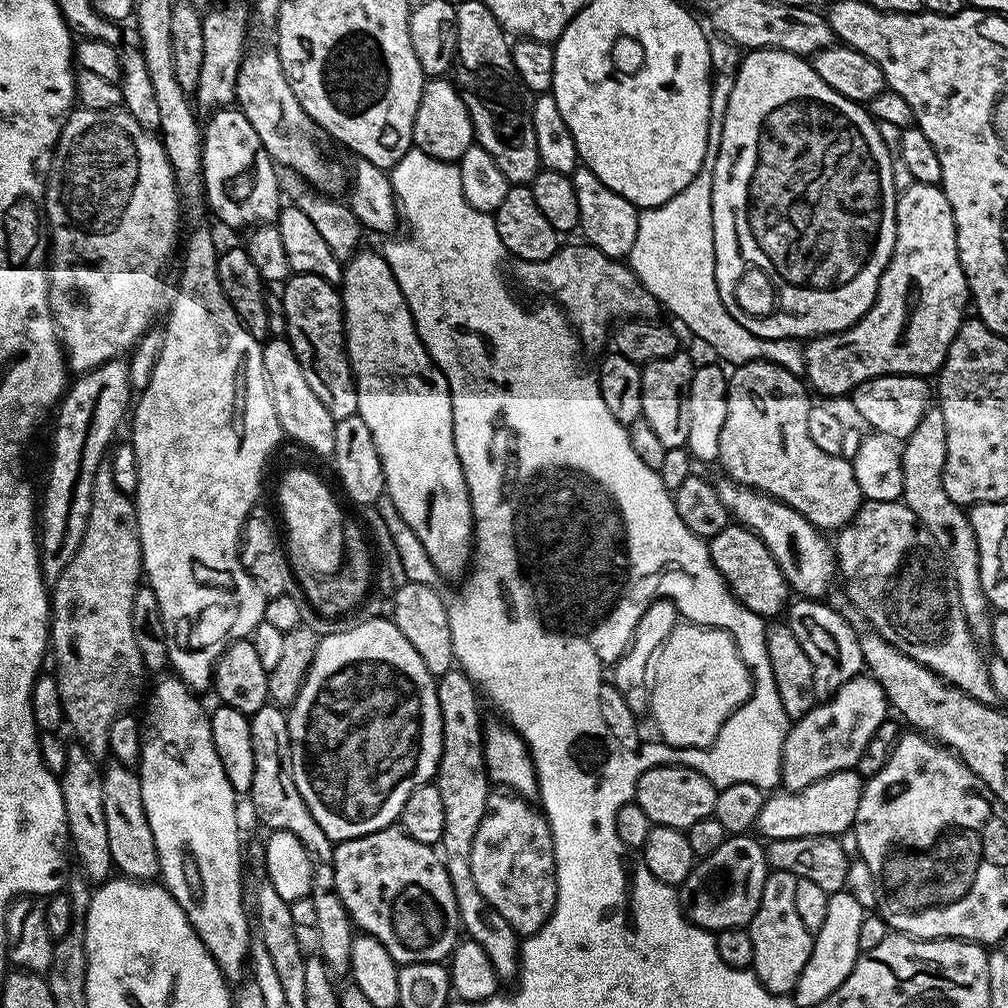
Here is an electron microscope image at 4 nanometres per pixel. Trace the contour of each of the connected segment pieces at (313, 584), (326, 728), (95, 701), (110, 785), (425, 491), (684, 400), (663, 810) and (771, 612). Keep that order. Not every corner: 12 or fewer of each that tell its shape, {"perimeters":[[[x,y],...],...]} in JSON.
{"perimeters":[[[345,519],[344,564],[332,576],[295,569],[306,604],[344,616],[372,588],[373,545]],[[391,619],[325,635],[286,712],[333,842],[436,775],[436,680]],[[94,478],[78,554],[50,588],[64,718],[109,755],[146,669],[133,497]],[[103,769],[106,835],[121,877],[160,876],[139,775]],[[379,251],[342,268],[356,411],[444,576],[474,551],[452,395]],[[681,350],[641,367],[642,419],[667,448],[690,438]],[[663,764],[638,778],[653,826],[711,817],[718,790],[698,770]],[[730,522],[708,553],[742,606],[765,618],[790,589],[762,538]]]}

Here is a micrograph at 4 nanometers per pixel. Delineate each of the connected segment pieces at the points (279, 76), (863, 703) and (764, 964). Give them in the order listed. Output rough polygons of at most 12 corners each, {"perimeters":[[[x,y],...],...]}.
{"perimeters":[[[275,47],[245,55],[236,104],[280,168],[329,197],[324,157]],[[861,674],[789,727],[780,778],[797,792],[855,769],[889,719]],[[769,871],[746,925],[755,972],[776,996],[795,993],[812,949],[794,903],[798,880]]]}

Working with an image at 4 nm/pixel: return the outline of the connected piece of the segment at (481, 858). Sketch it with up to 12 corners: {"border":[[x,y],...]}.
{"border":[[489,791],[474,834],[478,894],[521,938],[556,909],[552,828]]}

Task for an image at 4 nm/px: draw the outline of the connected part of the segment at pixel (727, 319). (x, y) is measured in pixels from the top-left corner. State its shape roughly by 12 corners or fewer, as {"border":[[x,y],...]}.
{"border":[[716,148],[646,208],[626,263],[728,366],[804,376],[804,344],[763,340],[714,278]]}

